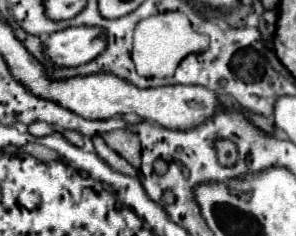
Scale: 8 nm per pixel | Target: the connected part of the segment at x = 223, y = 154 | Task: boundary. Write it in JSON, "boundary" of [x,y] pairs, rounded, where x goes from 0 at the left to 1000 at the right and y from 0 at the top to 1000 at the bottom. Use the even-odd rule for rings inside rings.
{"boundary":[[[736,593],[730,602],[730,644],[736,644],[736,686],[750,703],[791,703],[804,678],[804,627],[777,593]]]}

